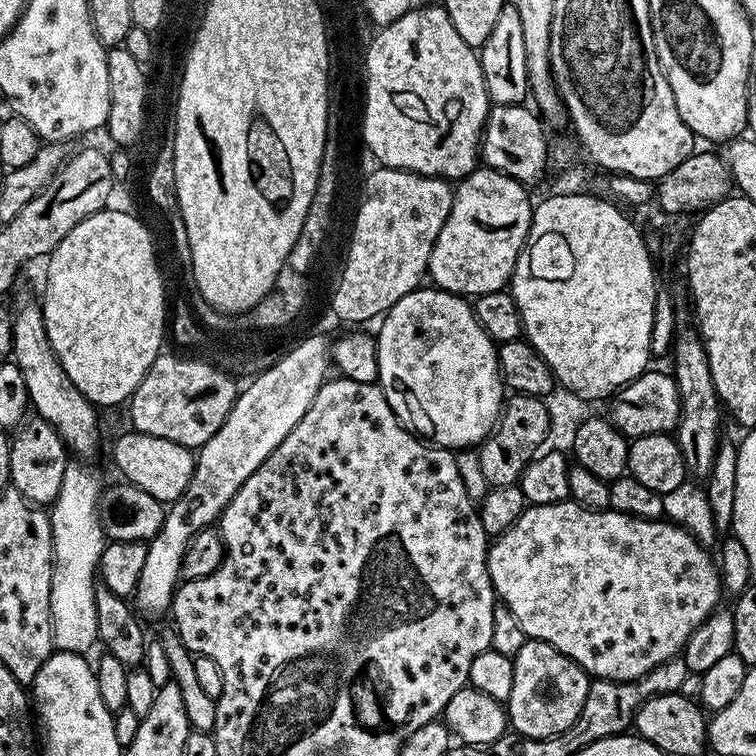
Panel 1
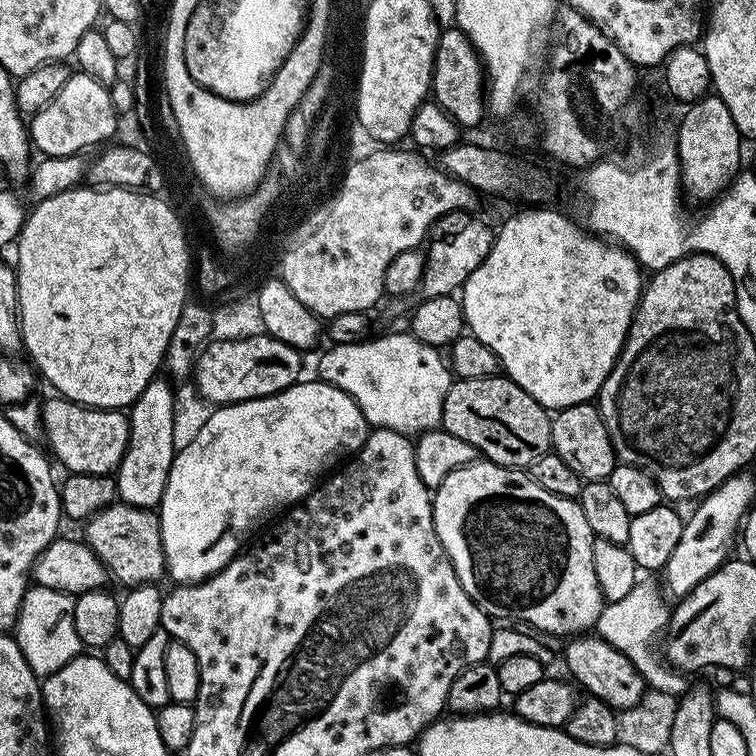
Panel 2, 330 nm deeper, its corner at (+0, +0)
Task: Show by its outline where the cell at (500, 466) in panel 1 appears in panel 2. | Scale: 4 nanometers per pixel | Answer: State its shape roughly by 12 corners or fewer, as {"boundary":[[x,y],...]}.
{"boundary":[[503,374],[453,379],[443,431],[503,468],[552,447],[549,409]]}

